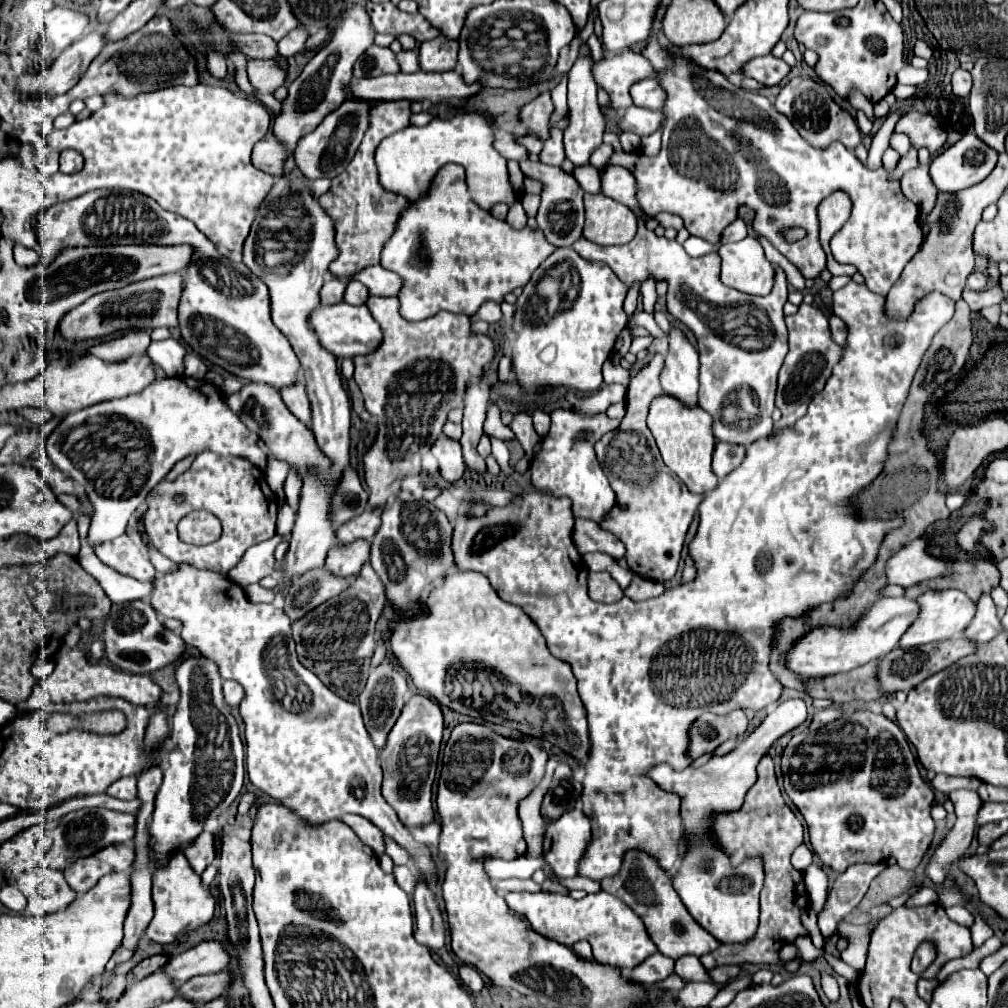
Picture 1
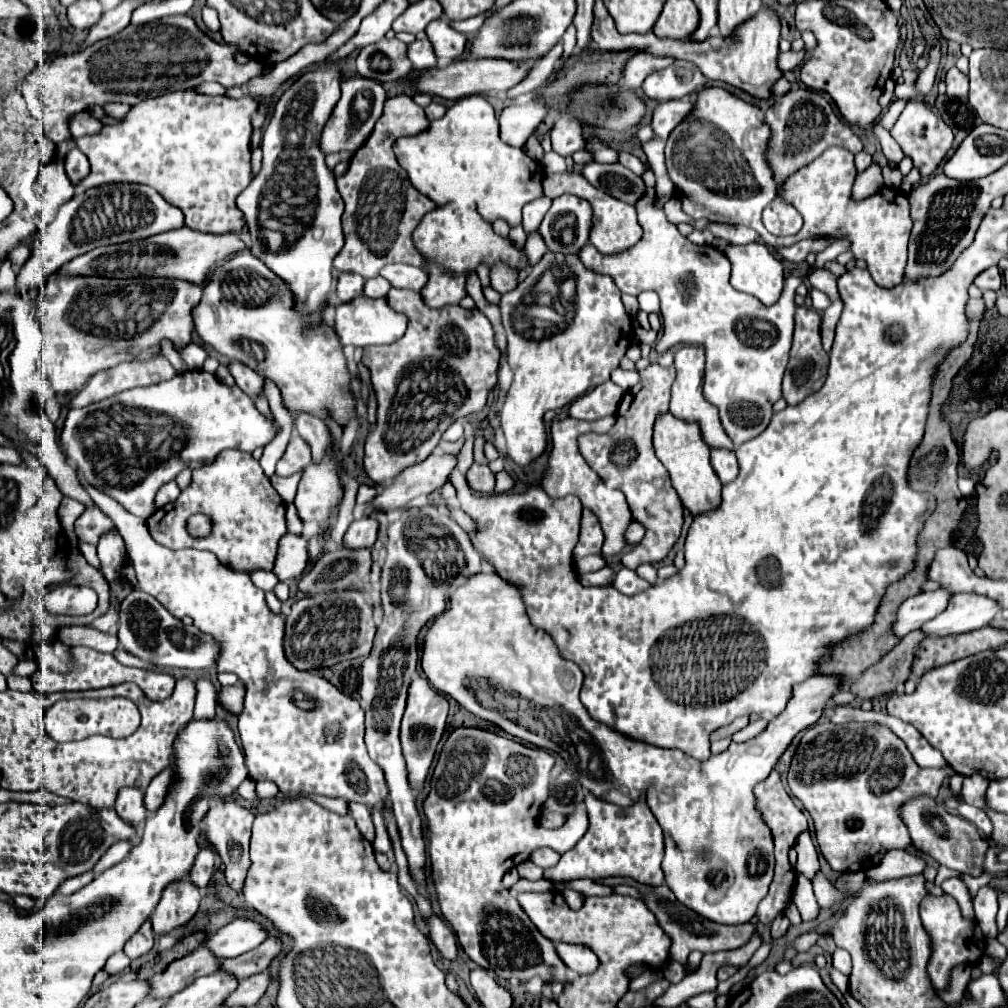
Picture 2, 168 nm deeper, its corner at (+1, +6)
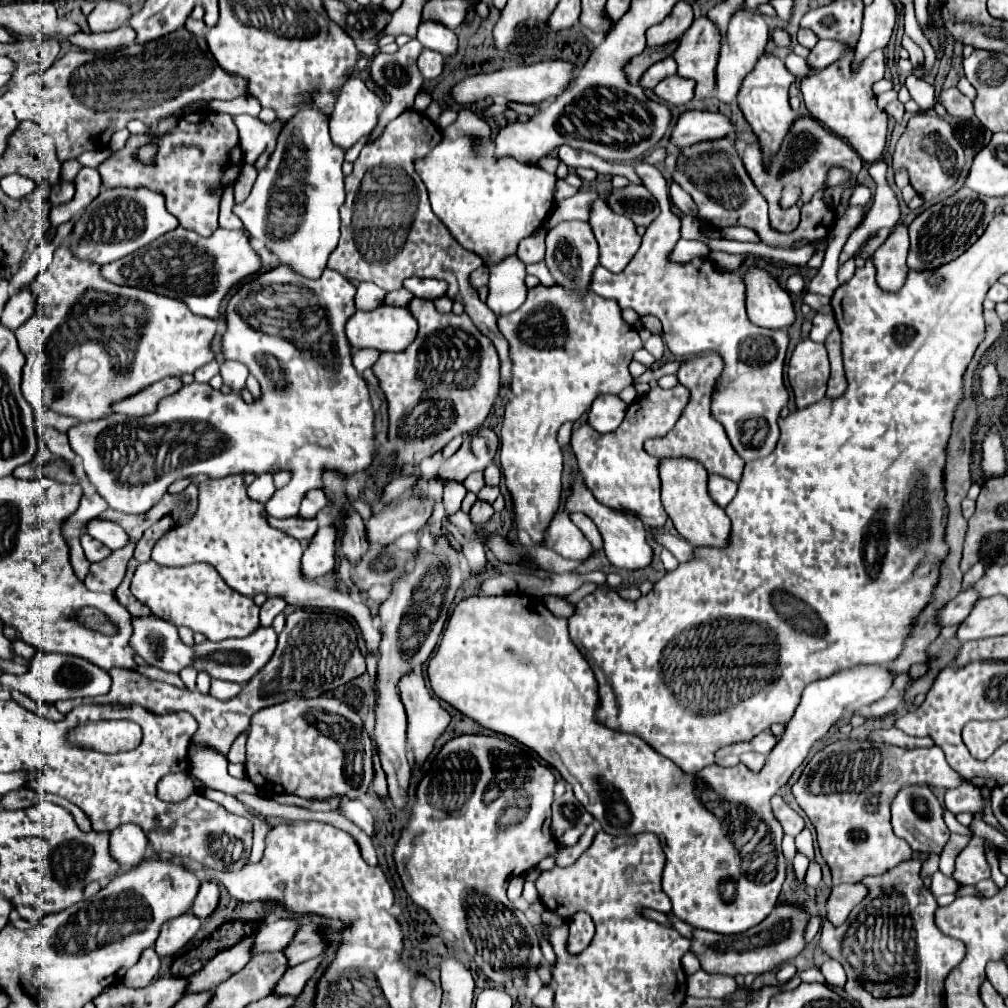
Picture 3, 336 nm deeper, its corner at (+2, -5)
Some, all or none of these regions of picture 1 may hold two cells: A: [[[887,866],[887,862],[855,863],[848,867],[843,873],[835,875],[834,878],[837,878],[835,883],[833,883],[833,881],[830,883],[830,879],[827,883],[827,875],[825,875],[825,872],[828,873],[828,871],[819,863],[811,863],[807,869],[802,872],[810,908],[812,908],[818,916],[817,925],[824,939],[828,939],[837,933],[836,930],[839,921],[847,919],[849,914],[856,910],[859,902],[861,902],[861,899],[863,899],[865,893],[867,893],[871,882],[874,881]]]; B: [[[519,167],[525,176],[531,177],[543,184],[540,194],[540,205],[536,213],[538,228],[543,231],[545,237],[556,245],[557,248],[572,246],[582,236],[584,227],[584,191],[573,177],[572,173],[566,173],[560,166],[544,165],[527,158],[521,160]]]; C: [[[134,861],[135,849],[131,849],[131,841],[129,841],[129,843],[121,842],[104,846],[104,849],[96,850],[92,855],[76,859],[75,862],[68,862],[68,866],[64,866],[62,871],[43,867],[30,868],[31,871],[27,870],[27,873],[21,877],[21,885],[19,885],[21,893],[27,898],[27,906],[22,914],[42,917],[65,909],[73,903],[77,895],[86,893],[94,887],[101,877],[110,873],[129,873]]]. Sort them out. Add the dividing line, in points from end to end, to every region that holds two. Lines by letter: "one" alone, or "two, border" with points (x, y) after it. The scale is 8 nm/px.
A: two, border (830, 883), (824, 907), (817, 915)
B: one
C: two, border (62, 871), (66, 883), (77, 894)

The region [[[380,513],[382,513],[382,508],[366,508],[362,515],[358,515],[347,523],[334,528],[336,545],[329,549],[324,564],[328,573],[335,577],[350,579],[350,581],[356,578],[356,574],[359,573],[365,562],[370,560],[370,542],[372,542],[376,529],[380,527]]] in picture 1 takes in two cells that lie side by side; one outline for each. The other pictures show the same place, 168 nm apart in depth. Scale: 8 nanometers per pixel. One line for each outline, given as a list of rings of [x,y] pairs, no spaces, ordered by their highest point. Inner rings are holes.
[[[366,508],[362,515],[334,528],[336,544],[351,544],[358,540],[372,542],[376,529],[380,527],[380,513],[382,508]]]
[[[358,540],[351,544],[333,545],[327,553],[324,568],[335,577],[352,581],[369,560],[370,542]]]

